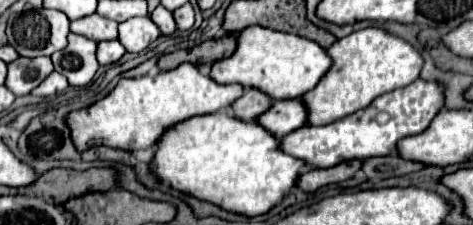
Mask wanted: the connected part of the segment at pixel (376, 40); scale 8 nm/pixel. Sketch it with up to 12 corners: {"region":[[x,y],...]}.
{"region":[[366,27],[328,49],[326,79],[302,97],[310,125],[334,123],[414,83],[402,37]]}

